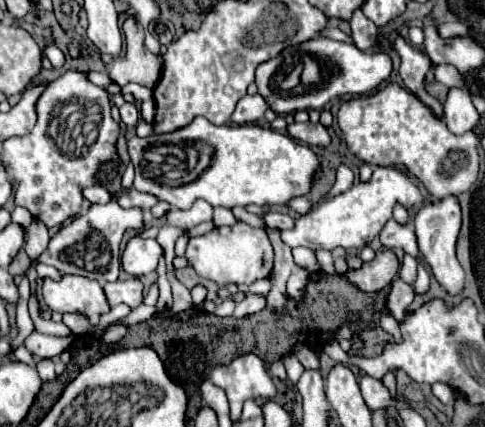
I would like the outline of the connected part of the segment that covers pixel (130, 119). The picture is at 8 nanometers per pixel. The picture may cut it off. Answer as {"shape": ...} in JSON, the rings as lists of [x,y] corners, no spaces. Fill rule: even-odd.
{"shape":[[[124,103],[124,105],[120,107],[120,117],[122,117],[122,121],[124,121],[128,127],[134,127],[136,121],[138,121],[138,109],[136,109],[136,105],[134,105],[134,103]]]}

